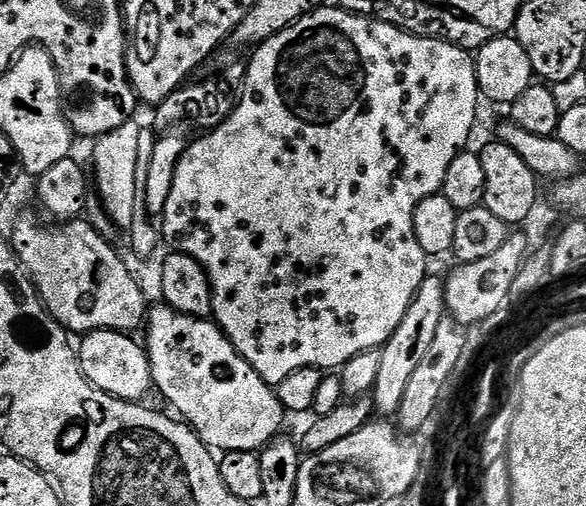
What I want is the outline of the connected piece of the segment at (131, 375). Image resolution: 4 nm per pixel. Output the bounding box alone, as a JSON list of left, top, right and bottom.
[77,331,152,401]

